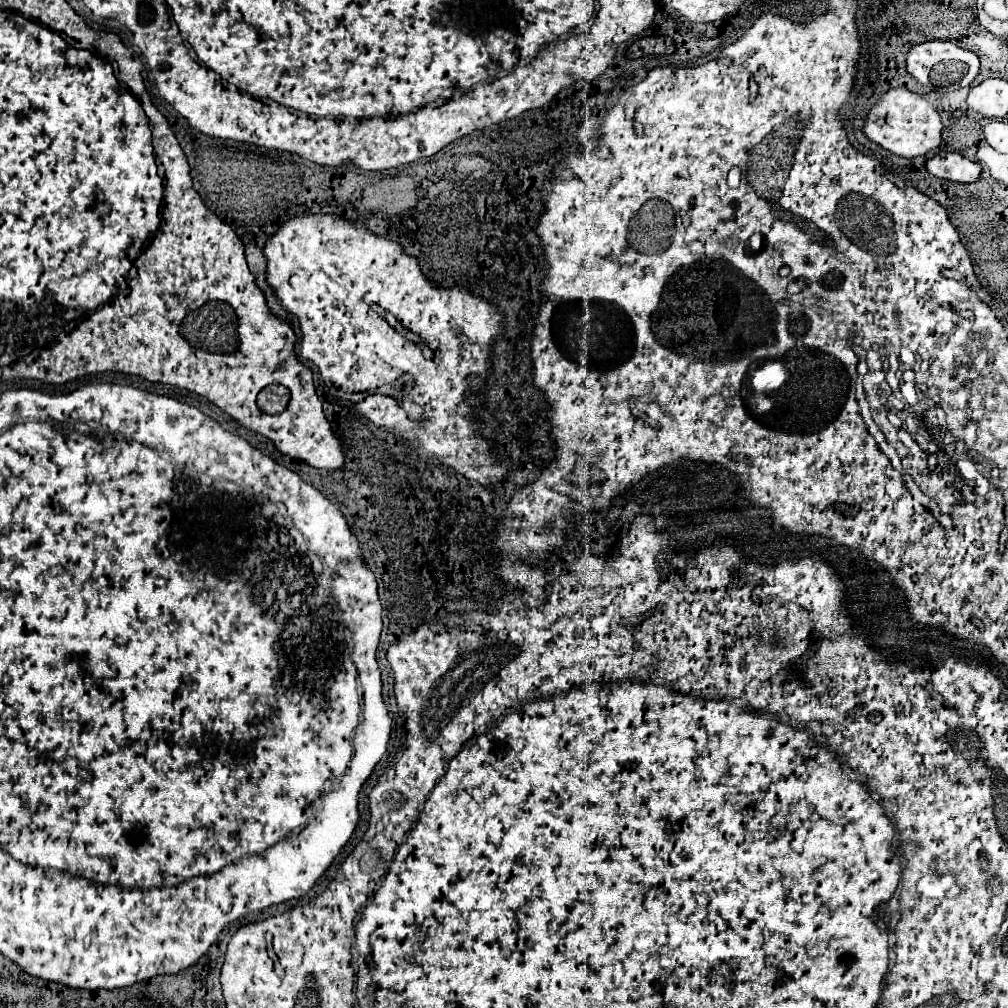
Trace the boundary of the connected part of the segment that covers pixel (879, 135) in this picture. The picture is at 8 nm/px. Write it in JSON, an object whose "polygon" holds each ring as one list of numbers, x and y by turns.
{"polygon":[[894,88,894,90,888,90,878,100,878,104,868,112,864,134,872,142,880,144,882,148,886,148,902,158,916,158,916,156,924,156,924,154,940,148,942,128,944,126,942,126,938,110,932,104,928,104,928,100,924,96,904,90,904,88]]}

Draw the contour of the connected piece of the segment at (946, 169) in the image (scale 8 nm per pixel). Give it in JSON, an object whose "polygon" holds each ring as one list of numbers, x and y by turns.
{"polygon":[[946,152,946,154,936,154,926,162,926,168,930,174,952,180,952,182,976,182,982,174,982,168,978,162,968,160,960,152]]}

